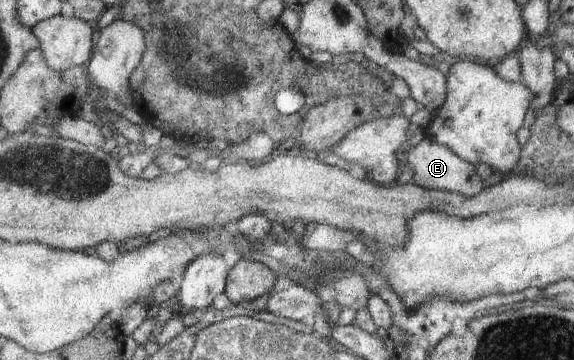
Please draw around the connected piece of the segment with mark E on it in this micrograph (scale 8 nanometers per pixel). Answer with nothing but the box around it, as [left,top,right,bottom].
[406,139,483,197]

